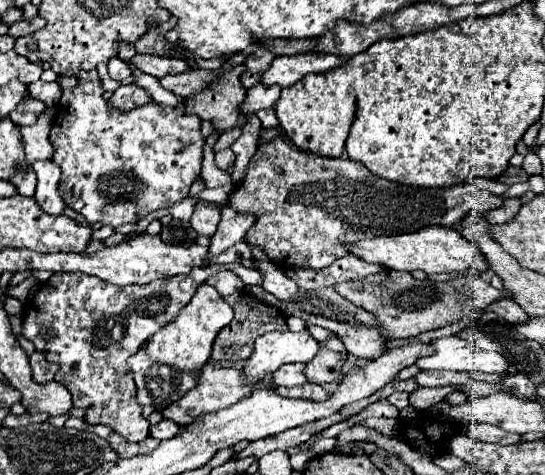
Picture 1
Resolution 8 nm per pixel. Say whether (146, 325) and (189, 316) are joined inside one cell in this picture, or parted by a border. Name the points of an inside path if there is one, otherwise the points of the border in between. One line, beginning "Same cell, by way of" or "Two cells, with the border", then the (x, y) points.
Two cells, with the border (133, 378), (132, 368), (127, 360), (156, 331), (159, 331), (164, 325), (167, 325), (176, 318), (176, 315), (195, 295), (195, 290)

